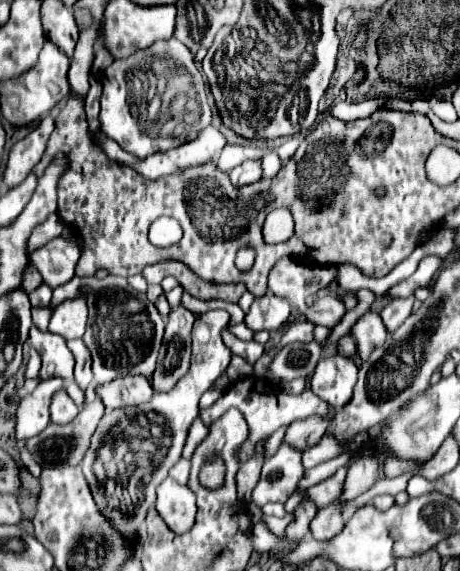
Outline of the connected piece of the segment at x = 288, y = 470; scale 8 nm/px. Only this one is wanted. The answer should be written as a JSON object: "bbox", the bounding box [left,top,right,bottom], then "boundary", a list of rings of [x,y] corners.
{"bbox":[253,446,303,506],"boundary":[[[281,446],[273,458],[269,458],[261,468],[259,484],[253,490],[253,502],[265,506],[267,502],[285,502],[297,482],[303,476],[303,466],[299,462],[301,452],[291,450],[291,446]]]}

